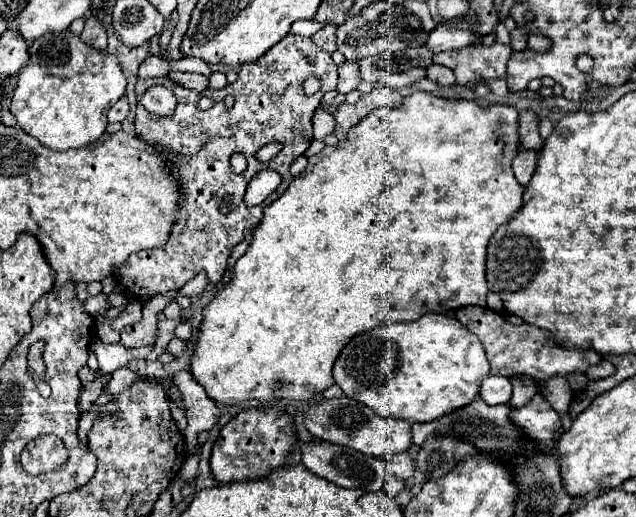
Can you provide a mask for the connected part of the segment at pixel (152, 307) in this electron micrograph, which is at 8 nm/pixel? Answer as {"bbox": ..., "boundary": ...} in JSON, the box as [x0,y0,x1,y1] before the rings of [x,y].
{"bbox":[120,292,178,348],"boundary":[[[178,292],[172,294],[160,294],[156,298],[151,298],[144,308],[142,308],[142,320],[138,324],[126,326],[122,330],[122,340],[120,344],[126,348],[140,348],[140,346],[150,346],[158,338],[158,313],[164,310],[164,306],[176,296]]]}

